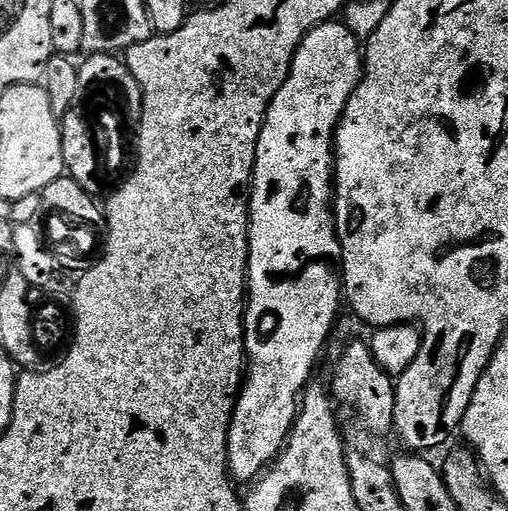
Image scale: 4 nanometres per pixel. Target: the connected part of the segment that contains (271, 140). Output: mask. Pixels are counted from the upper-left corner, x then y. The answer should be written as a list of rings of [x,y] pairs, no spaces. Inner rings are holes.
[[[330,20],[321,23],[299,44],[289,69],[287,80],[279,92],[271,100],[267,108],[267,116],[263,120],[263,128],[259,132],[255,164],[253,165],[253,180],[249,191],[249,273],[247,275],[247,305],[245,308],[245,353],[247,355],[247,369],[241,384],[241,393],[237,396],[237,403],[233,409],[233,419],[229,425],[229,477],[234,483],[252,484],[265,473],[276,461],[277,455],[285,447],[292,426],[296,422],[301,397],[310,379],[314,377],[313,369],[317,361],[321,362],[329,334],[337,323],[343,310],[343,271],[339,265],[341,260],[341,241],[337,235],[337,224],[333,213],[333,196],[335,193],[335,139],[337,126],[341,122],[343,112],[347,108],[347,100],[361,83],[363,73],[363,46],[356,34],[352,34],[340,21]]]

